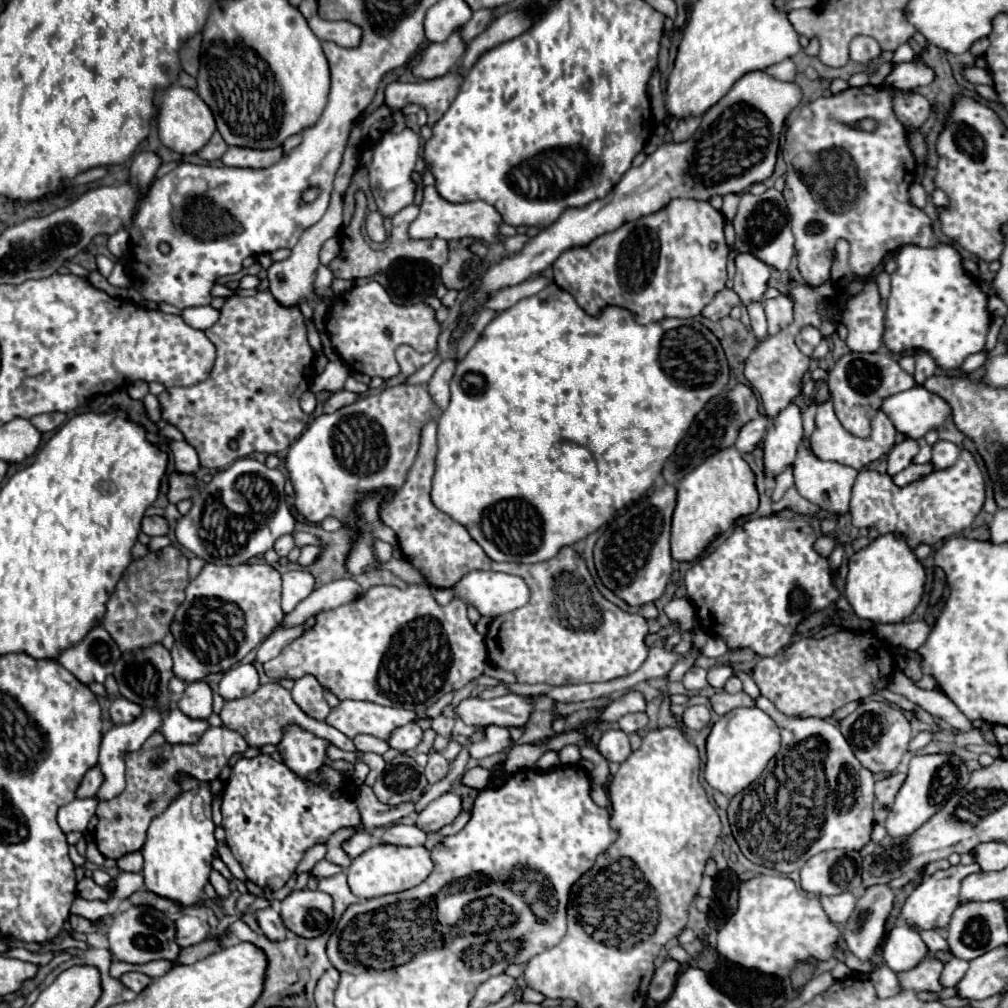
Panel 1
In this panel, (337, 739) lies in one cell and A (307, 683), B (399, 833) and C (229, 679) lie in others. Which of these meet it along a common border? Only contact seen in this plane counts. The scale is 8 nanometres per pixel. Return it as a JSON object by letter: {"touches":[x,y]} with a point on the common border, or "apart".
{"A":{"touches":[303,710]},"B":"apart","C":{"touches":[241,697]}}

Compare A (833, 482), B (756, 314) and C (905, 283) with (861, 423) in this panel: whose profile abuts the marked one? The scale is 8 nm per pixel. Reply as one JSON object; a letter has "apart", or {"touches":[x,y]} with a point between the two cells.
{"A":"apart","B":"apart","C":{"touches":[890,351]}}

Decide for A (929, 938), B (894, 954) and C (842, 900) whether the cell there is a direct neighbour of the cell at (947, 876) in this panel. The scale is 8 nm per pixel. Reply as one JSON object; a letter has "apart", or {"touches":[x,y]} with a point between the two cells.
{"A":{"touches":[929,929]},"B":{"touches":[904,923]},"C":"apart"}

